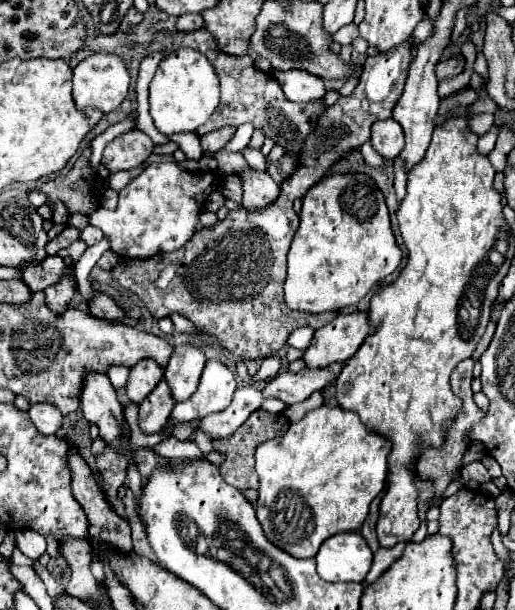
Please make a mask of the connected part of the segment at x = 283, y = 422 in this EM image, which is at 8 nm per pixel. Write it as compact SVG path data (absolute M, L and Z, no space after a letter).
M256 410L248 416L246 424L242 424L232 436L228 436L226 440L212 440L214 450L224 452L226 454L226 462L220 466L220 472L224 476L224 480L228 484L232 484L234 488L246 490L246 488L258 488L258 476L254 470L254 452L258 448L258 444L262 444L266 438L278 438L288 430L290 422L286 420L286 416L280 414L270 414L266 410Z

